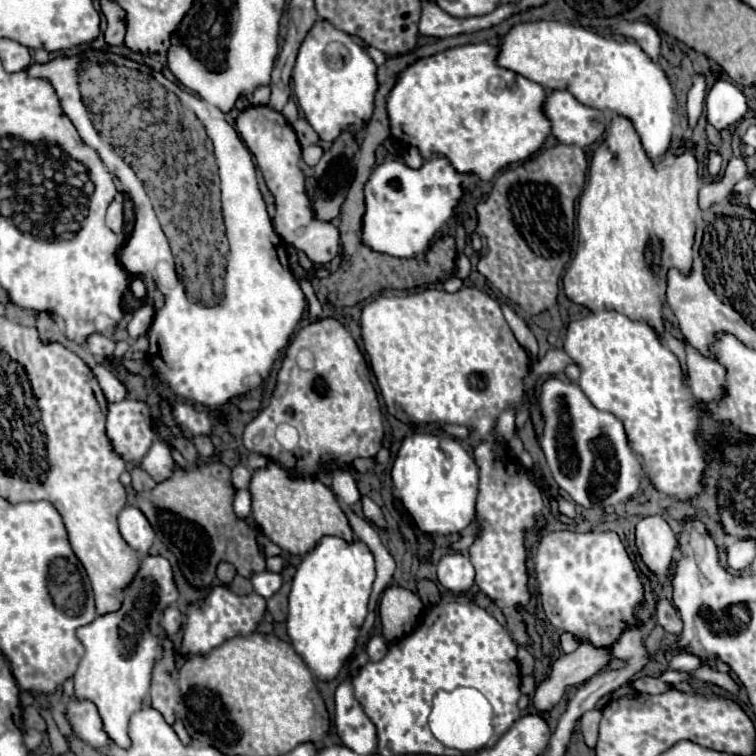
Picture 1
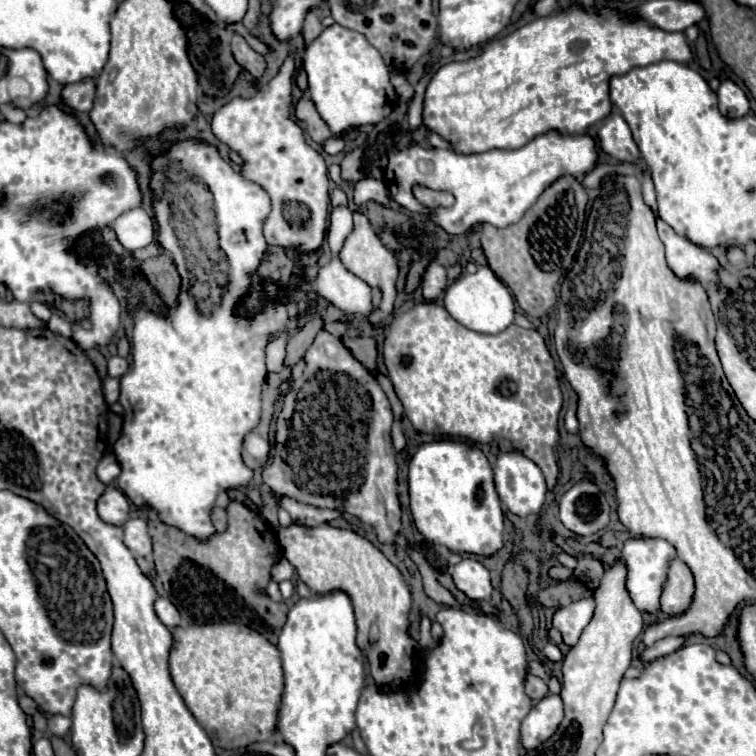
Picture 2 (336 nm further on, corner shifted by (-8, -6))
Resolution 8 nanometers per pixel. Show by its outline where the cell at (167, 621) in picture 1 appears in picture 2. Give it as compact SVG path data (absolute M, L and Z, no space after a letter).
M158 596L154 602L154 612L160 618L160 622L168 628L174 628L176 624L180 624L180 614L176 612L176 606L168 598Z

